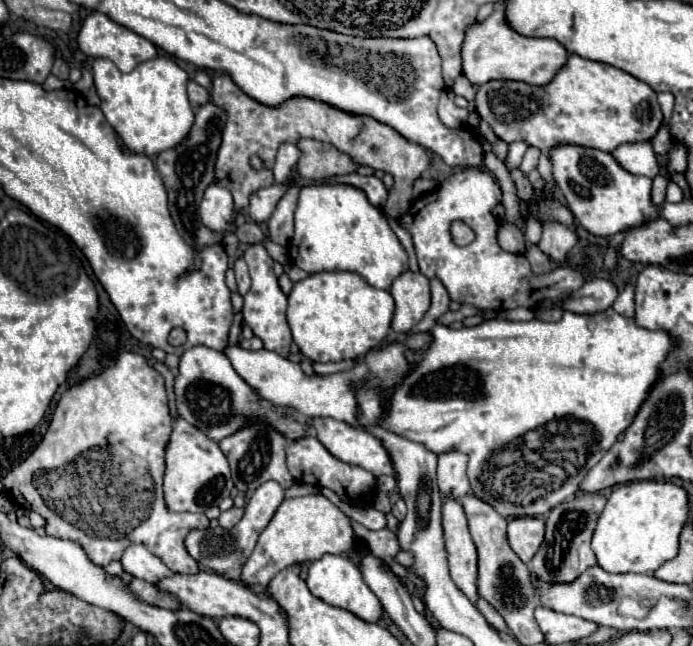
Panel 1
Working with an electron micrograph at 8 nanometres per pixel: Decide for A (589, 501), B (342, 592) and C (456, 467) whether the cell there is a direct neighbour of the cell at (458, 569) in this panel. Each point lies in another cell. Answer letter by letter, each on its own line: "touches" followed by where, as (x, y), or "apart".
A: apart
B: apart
C: touches (452, 497)

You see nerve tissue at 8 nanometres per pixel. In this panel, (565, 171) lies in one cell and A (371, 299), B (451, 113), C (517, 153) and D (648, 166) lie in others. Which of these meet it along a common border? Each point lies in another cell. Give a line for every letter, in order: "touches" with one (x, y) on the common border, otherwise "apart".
A: apart
B: apart
C: apart
D: touches (628, 170)

